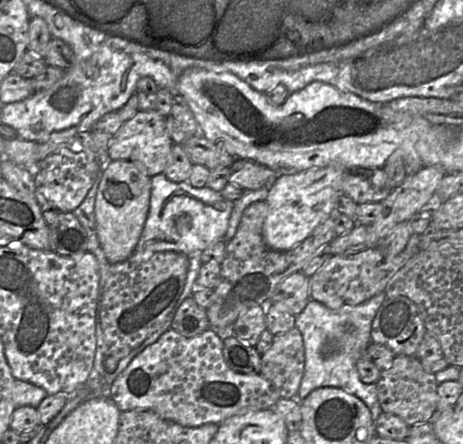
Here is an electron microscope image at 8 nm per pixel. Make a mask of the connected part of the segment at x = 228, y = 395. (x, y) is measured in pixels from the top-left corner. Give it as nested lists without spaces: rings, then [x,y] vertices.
[[[168,329],[159,339],[138,354],[110,386],[110,397],[121,411],[151,410],[168,422],[186,427],[221,424],[226,419],[249,411],[272,408],[281,398],[277,387],[261,375],[249,375],[232,370],[223,356],[223,339],[213,329],[195,337],[185,337]]]

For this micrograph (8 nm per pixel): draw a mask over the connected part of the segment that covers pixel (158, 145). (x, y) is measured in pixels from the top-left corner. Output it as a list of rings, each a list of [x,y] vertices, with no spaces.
[[[157,110],[139,111],[126,121],[113,136],[108,151],[108,159],[124,160],[140,164],[147,174],[153,177],[164,173],[173,146],[173,141],[166,127],[166,117]]]

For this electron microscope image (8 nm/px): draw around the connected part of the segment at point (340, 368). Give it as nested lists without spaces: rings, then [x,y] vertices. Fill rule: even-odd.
[[[381,292],[359,305],[346,305],[339,309],[330,309],[322,303],[309,299],[306,307],[295,316],[296,327],[302,333],[305,346],[305,371],[296,398],[303,401],[313,390],[320,387],[341,388],[362,400],[371,412],[374,422],[382,413],[377,384],[365,384],[360,380],[356,364],[371,343],[371,326],[373,319],[386,299]],[[324,342],[335,342],[335,354],[323,354]]]

